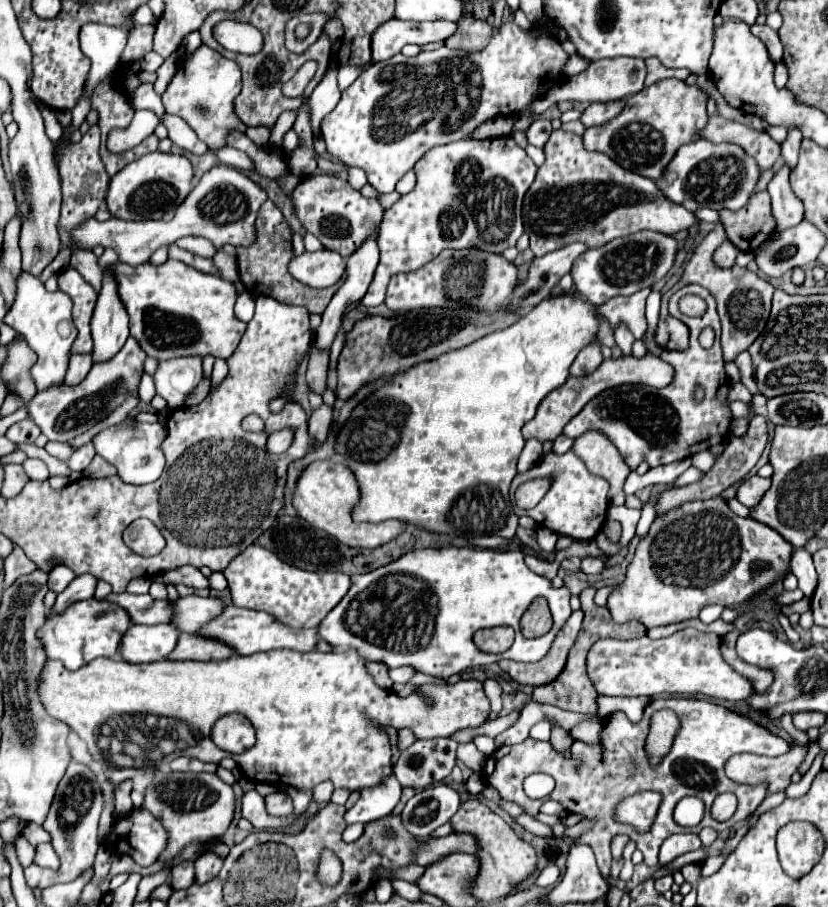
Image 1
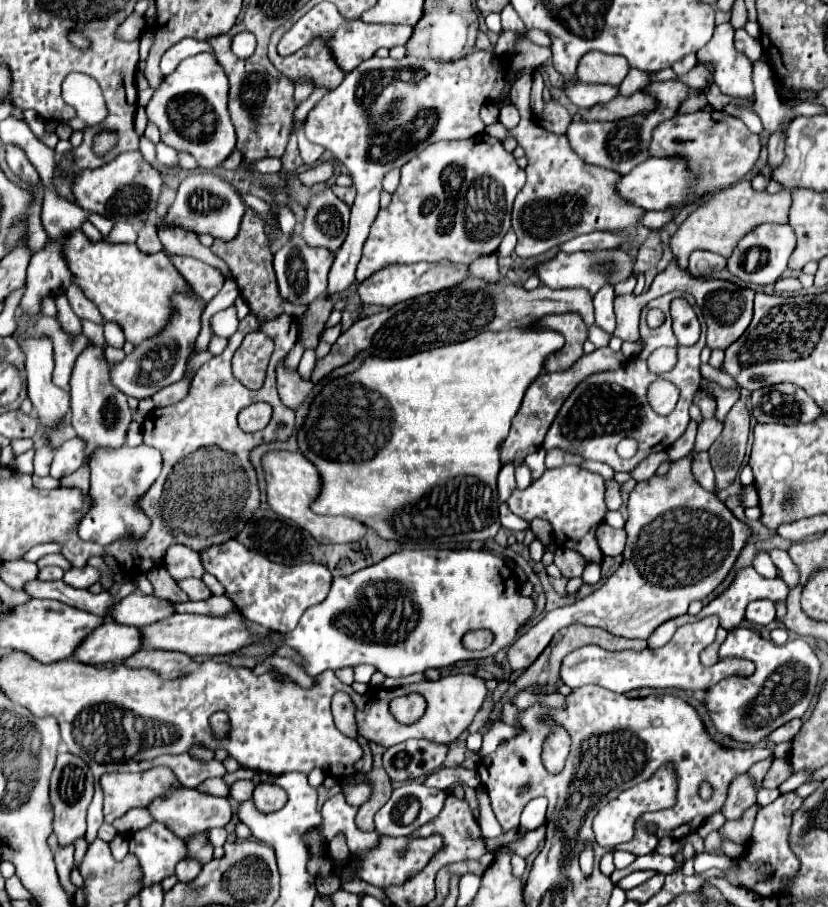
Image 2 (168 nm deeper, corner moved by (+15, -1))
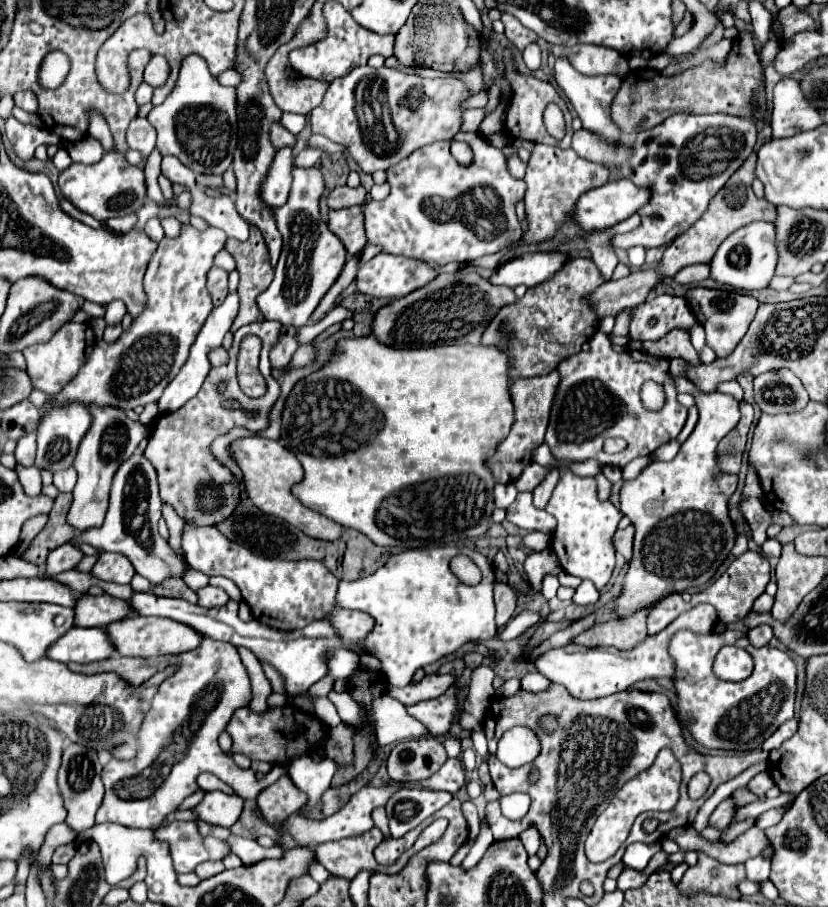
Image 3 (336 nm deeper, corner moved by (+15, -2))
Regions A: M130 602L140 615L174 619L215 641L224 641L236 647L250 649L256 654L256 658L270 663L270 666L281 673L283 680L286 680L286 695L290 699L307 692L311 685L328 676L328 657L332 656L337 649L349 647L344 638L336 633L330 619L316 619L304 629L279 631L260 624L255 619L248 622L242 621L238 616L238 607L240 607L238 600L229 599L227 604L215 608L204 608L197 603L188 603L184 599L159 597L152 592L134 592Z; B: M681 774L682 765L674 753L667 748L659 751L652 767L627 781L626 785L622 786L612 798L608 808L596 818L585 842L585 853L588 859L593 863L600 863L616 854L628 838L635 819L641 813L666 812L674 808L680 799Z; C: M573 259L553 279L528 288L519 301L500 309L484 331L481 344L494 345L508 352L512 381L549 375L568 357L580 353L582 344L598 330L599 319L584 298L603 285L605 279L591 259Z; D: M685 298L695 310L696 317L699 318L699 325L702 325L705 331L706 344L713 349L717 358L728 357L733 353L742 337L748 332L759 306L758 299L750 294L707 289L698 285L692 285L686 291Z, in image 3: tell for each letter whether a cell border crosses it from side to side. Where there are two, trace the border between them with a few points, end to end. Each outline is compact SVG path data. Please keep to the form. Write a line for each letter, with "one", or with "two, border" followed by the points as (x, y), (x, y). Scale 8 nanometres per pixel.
A: one
B: one
C: one
D: one

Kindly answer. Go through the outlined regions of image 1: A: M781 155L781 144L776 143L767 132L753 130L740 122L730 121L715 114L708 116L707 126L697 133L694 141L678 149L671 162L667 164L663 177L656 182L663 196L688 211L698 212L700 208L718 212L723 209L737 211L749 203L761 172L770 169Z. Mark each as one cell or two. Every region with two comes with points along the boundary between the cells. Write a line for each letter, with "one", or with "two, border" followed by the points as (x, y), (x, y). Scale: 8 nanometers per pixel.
A: two, border (697, 137), (707, 138), (715, 143), (725, 141), (739, 145), (755, 160), (761, 171)

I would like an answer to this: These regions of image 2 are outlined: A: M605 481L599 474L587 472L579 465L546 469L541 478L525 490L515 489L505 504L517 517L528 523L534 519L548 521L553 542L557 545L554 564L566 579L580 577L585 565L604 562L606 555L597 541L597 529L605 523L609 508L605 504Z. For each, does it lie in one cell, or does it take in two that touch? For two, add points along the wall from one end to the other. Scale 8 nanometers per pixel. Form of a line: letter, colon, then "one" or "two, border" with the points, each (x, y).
A: two, border (558, 547), (573, 549), (581, 556), (585, 564)

